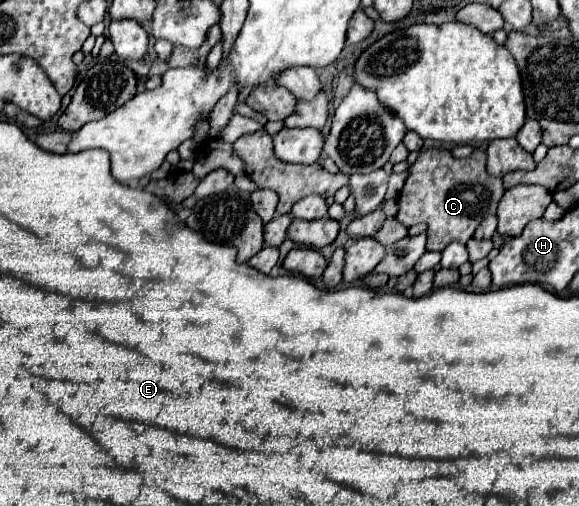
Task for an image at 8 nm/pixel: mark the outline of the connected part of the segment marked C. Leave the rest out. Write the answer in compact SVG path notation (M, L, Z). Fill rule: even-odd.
M430 148L422 150L418 160L410 166L408 178L400 192L400 210L396 218L406 226L424 222L428 226L428 250L442 252L450 242L468 242L480 222L496 214L498 202L502 200L504 186L502 178L494 178L486 172L486 152L476 150L472 156L458 160L450 150ZM502 188L502 190L500 190Z

